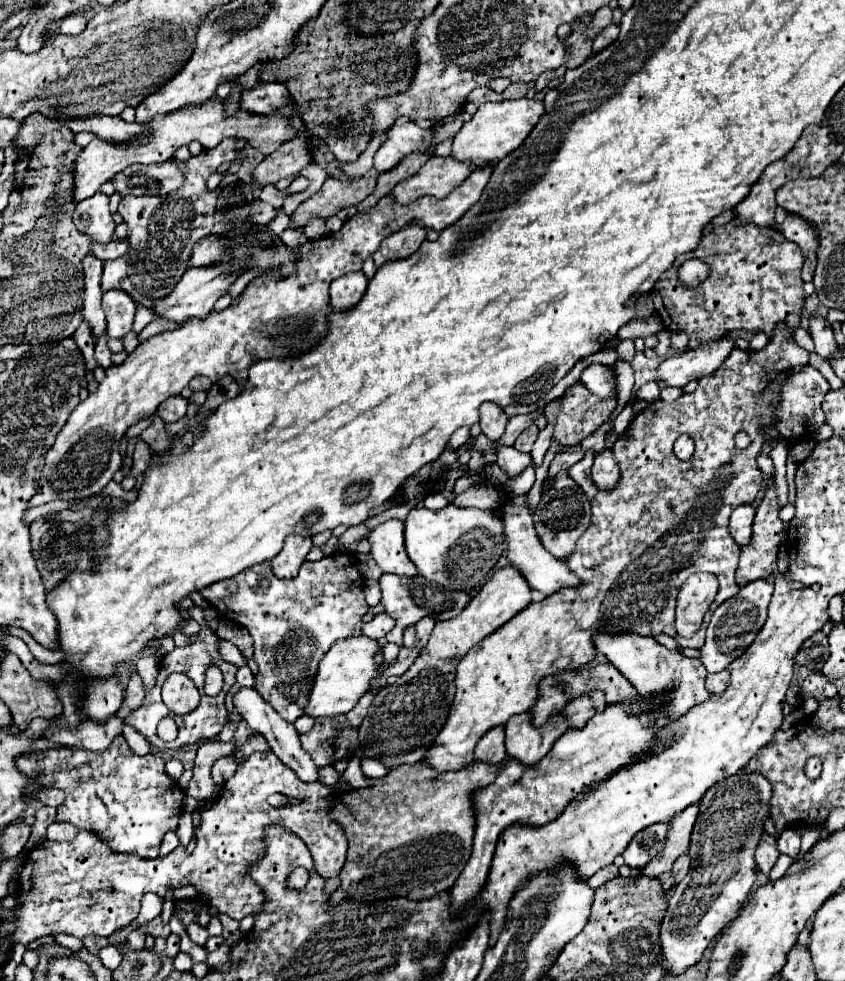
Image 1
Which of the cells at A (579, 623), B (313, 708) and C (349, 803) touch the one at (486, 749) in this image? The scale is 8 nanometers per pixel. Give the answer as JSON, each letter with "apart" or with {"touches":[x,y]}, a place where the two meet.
{"A":{"touches":[483,736]},"B":"apart","C":{"touches":[488,763]}}

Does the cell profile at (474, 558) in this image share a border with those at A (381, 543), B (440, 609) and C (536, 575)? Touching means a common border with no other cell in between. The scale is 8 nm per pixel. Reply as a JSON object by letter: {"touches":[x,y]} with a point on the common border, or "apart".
{"A":{"touches":[405,550]},"B":{"touches":[441,585]},"C":{"touches":[503,529]}}

